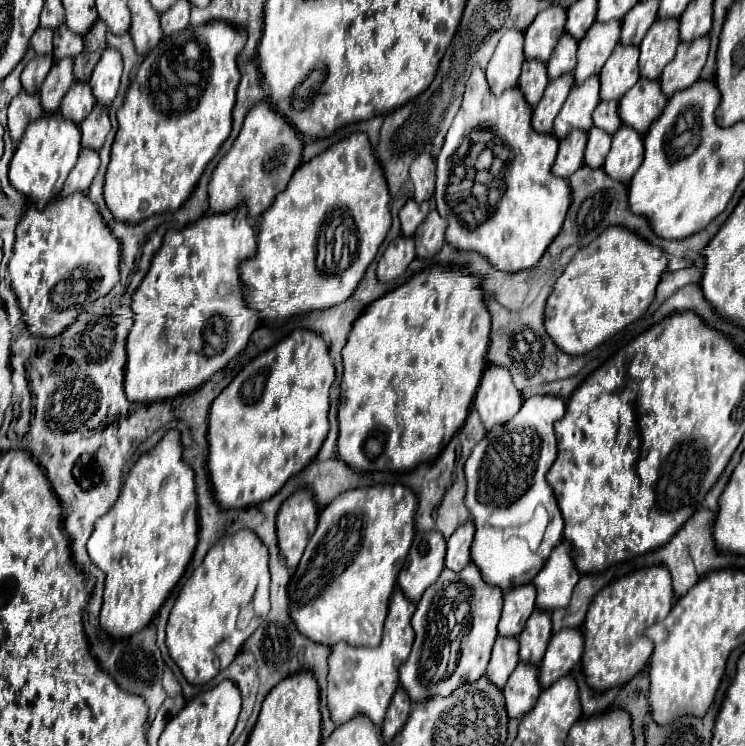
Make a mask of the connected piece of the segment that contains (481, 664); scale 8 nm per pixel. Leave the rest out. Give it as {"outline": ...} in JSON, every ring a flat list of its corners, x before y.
{"outline":[[474,562,462,572,442,570,438,580,424,592,412,616,416,632,410,658,400,666,400,684,412,702,432,696,448,696,462,684,472,684,486,674,490,652,498,636,496,624,502,612,502,590,482,580]]}

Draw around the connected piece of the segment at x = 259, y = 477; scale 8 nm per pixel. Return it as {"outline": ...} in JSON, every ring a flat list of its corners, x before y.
{"outline":[[298,328,276,346,248,362,216,396,208,418,208,472,214,498,224,510,258,506,272,498,294,474,310,464,328,434,328,392,334,382,334,362,320,334]]}

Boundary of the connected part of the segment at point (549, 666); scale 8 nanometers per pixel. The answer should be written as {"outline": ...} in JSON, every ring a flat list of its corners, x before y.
{"outline":[[568,628,554,634,538,668,540,686,548,688,552,682,566,676,572,670,572,666,580,662,582,652,584,652,584,636,580,630]]}

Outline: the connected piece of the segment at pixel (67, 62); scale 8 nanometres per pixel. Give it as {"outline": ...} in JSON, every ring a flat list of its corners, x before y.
{"outline":[[62,58,58,64,52,66,48,72,42,88,40,88,40,102,44,112,58,112,60,102,64,94,70,90,74,84,74,74,72,74,72,58]]}

